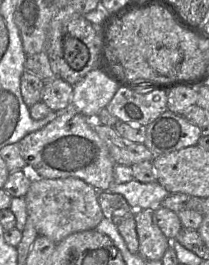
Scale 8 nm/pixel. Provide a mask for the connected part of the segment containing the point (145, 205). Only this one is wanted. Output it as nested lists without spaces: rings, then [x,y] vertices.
[[[136,179],[127,183],[113,183],[105,192],[123,196],[133,211],[142,209],[155,211],[162,207],[163,200],[170,194],[158,182],[141,183]]]

